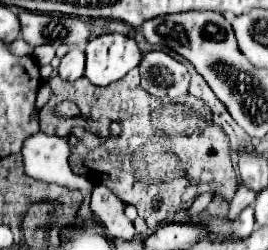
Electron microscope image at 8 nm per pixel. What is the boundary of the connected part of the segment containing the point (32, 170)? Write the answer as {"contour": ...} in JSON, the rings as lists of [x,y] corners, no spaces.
{"contour":[[[37,133],[29,137],[23,145],[23,163],[25,173],[29,177],[55,183],[67,189],[79,189],[83,193],[89,193],[93,183],[87,177],[75,175],[69,165],[69,139],[67,137],[53,137],[47,133]]]}

